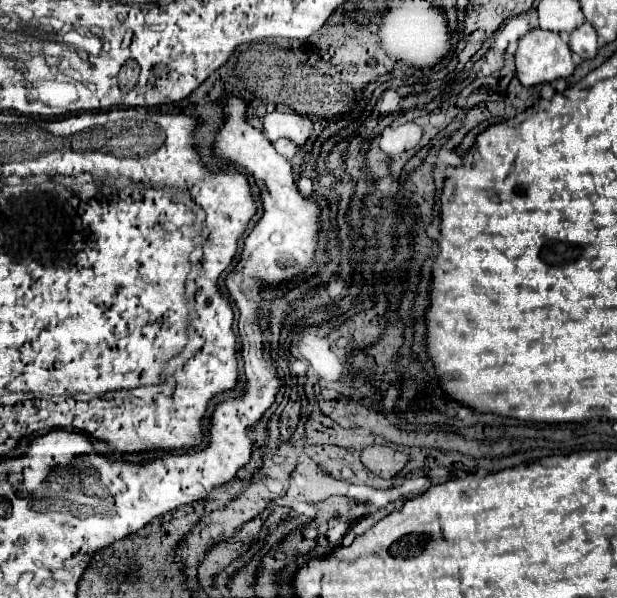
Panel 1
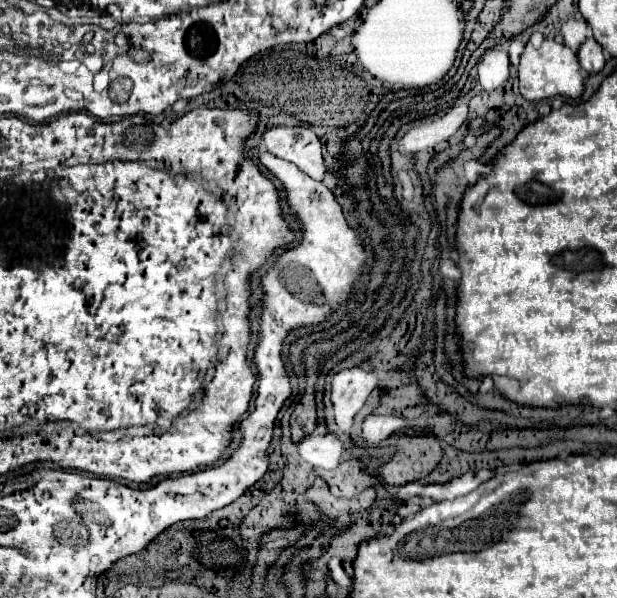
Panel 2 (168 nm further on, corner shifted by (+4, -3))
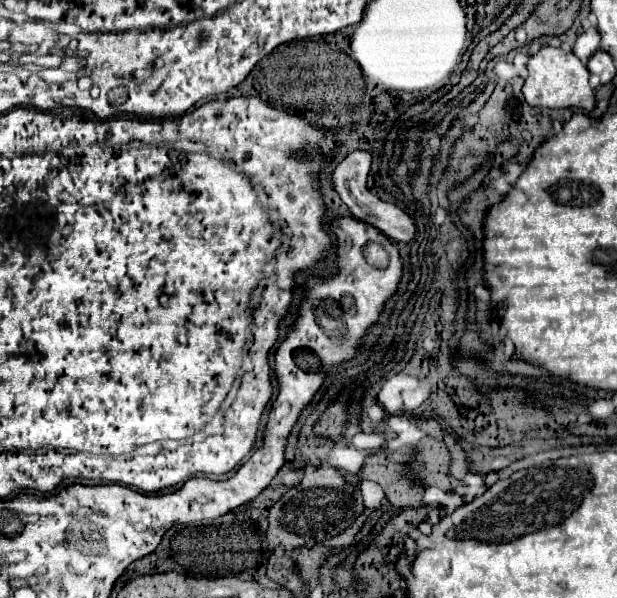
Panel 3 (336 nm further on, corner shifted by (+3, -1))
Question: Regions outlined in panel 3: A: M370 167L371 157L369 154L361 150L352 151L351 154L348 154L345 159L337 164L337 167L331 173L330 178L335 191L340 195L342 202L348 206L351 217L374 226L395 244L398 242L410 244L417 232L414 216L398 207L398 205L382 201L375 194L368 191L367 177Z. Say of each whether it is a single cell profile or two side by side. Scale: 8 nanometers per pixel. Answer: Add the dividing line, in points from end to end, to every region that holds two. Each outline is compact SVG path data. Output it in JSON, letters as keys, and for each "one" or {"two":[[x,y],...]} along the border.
{"A":"one"}

